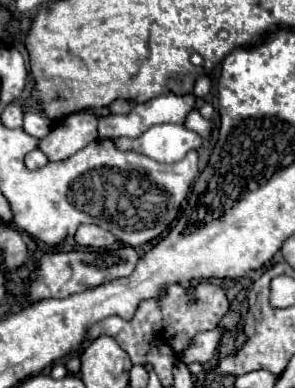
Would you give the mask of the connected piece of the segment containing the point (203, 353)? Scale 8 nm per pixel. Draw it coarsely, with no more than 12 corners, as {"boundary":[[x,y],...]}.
{"boundary":[[225,330],[199,332],[183,350],[181,360],[205,364],[215,356]]}

